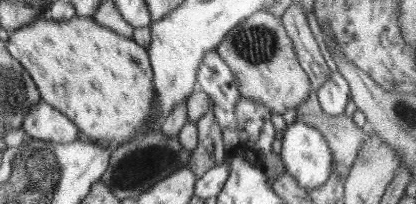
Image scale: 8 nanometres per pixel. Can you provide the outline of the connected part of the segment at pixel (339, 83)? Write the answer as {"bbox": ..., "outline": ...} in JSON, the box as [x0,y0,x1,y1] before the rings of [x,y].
{"bbox":[317,71,351,116],"outline":[[[337,71],[317,93],[320,107],[329,116],[343,114],[351,98],[348,82]]]}

